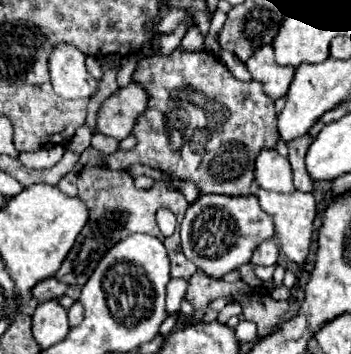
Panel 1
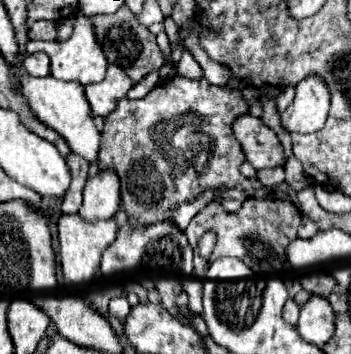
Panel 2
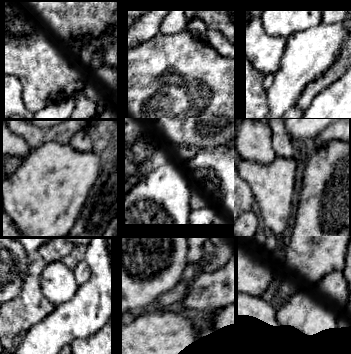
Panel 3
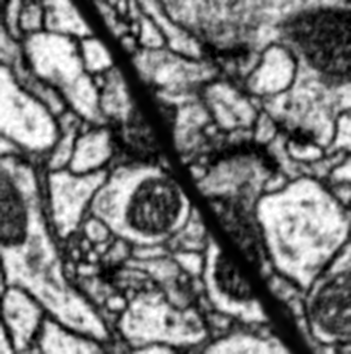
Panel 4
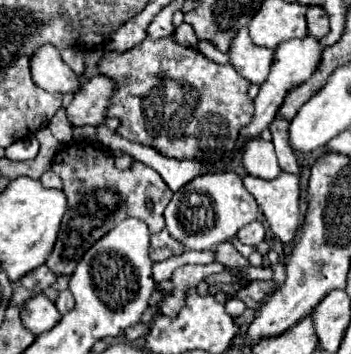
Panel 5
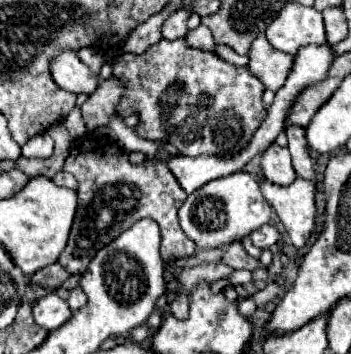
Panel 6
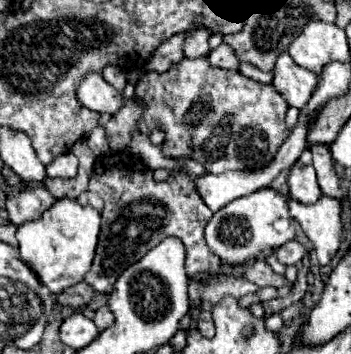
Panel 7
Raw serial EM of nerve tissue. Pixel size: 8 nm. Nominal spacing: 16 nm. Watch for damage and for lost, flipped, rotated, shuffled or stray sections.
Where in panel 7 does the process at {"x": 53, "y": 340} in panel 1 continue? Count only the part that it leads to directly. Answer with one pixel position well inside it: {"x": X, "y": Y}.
{"x": 77, "y": 332}

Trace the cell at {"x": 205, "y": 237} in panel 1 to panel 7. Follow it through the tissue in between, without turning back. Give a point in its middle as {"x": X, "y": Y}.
{"x": 261, "y": 222}

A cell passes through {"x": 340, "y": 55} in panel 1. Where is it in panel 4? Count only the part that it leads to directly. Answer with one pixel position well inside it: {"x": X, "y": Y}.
{"x": 31, "y": 15}

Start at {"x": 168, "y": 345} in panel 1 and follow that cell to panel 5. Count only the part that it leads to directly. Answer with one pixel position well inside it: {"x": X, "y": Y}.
{"x": 203, "y": 324}

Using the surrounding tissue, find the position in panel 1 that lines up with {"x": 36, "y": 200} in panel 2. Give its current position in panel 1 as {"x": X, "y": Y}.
{"x": 338, "y": 184}

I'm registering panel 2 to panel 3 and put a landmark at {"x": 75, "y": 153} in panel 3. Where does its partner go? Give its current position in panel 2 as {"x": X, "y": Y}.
{"x": 312, "y": 241}

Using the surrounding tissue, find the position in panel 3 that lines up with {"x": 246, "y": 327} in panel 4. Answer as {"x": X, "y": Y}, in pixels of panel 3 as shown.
{"x": 143, "y": 310}

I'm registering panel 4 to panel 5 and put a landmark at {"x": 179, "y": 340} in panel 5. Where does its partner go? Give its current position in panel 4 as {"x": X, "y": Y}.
{"x": 173, "y": 333}

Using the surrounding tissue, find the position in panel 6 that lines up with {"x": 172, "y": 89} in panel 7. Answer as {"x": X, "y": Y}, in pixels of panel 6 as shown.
{"x": 148, "y": 71}

